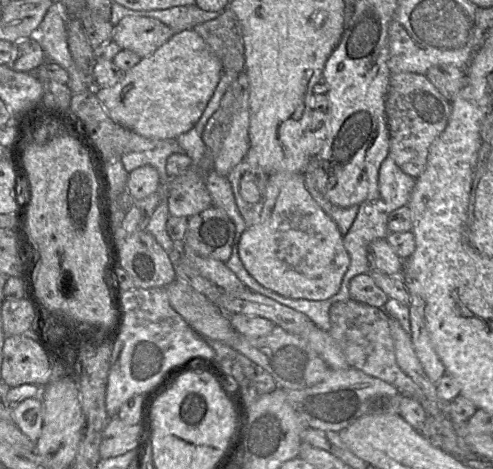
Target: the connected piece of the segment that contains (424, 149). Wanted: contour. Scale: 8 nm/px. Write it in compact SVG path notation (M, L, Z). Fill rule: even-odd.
M409 72L391 73L385 112L389 129L388 156L404 173L416 179L426 167L431 144L447 126L451 114L450 101L425 75Z

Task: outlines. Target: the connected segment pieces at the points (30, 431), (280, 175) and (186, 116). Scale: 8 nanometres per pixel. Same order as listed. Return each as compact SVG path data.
M39 397L24 399L12 409L12 422L31 442L35 443L42 426L42 403Z
M280 171L268 176L259 221L244 230L238 255L262 286L292 299L326 300L335 295L350 265L338 226L310 195L304 175Z
M185 29L173 34L152 54L141 58L133 67L124 72L113 86L96 88L95 94L109 117L134 132L159 140L176 139L188 131L200 118L222 74L222 65L217 56L193 29Z

